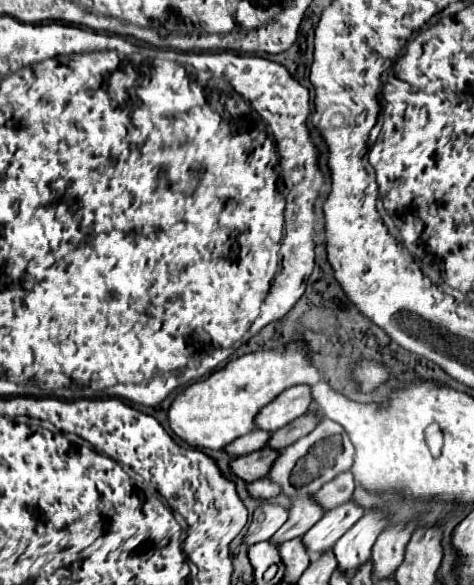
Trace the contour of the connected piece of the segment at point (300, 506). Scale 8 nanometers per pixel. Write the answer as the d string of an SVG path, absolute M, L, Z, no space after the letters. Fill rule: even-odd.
M313 495L295 497L291 503L291 509L289 509L289 519L275 533L275 537L271 541L279 545L293 537L305 535L305 531L309 531L323 517L323 513L325 513L325 509L313 499Z

